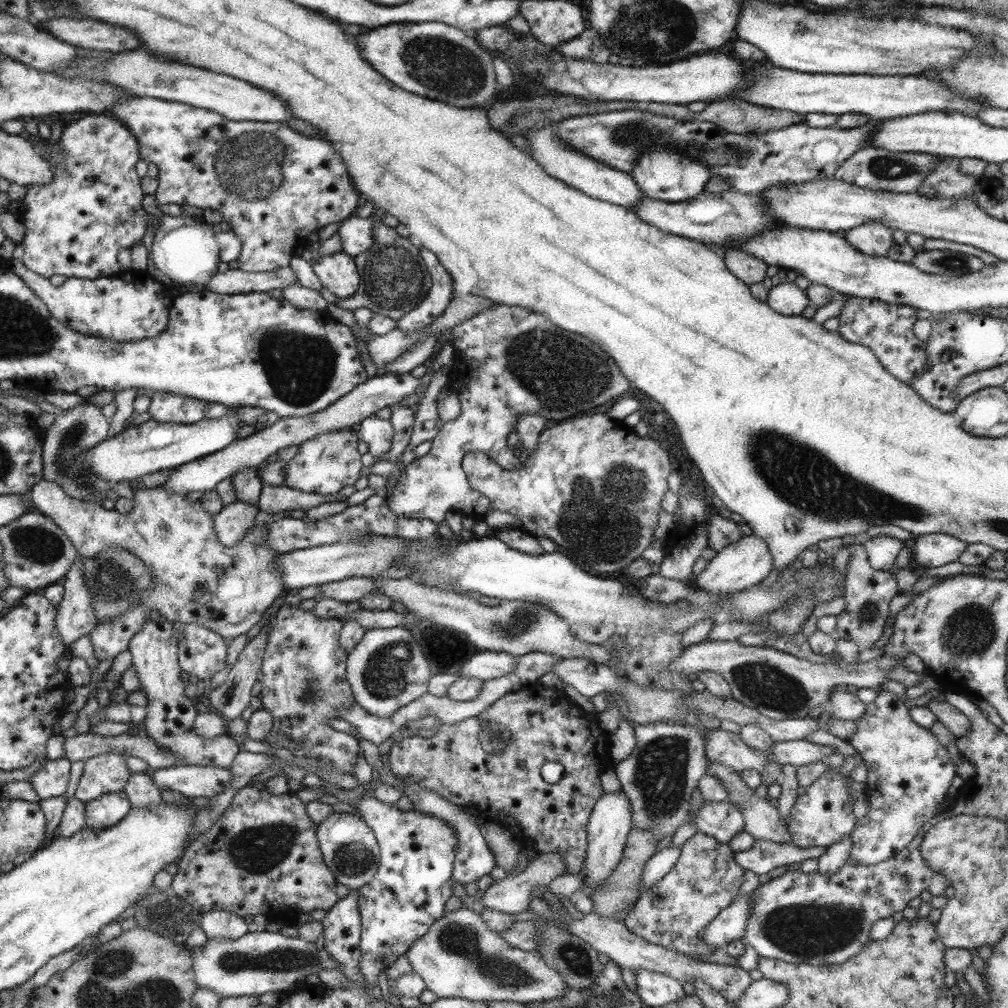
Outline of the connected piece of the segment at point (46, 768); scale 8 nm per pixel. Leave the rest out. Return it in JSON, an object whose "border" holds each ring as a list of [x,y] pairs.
{"border":[[[63,756],[59,760],[45,760],[45,764],[39,768],[39,772],[29,778],[29,782],[33,784],[33,790],[37,792],[37,796],[41,800],[61,796],[67,790],[69,762],[71,760],[67,760]]]}

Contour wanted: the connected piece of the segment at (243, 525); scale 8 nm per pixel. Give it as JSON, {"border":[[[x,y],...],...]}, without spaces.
{"border":[[[233,500],[229,506],[223,506],[223,510],[213,518],[217,542],[221,542],[221,546],[225,548],[231,548],[237,542],[241,542],[245,532],[255,524],[253,518],[257,512],[259,512],[257,506],[245,504],[241,500]]]}

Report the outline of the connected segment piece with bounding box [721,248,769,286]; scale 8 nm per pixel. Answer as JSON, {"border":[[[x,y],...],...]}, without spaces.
{"border":[[[731,248],[727,252],[721,252],[721,258],[725,260],[727,270],[733,276],[737,276],[741,282],[745,282],[747,286],[759,284],[765,278],[765,270],[769,268],[765,262],[749,256],[747,252],[735,250],[735,248]]]}

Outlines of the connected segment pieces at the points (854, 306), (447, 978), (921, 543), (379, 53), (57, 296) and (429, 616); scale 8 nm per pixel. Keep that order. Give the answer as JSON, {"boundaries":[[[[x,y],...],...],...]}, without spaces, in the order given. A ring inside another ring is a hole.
{"boundaries":[[[[847,296],[847,298],[849,298],[847,304],[837,316],[839,318],[837,334],[849,340],[851,344],[861,344],[869,348],[891,376],[895,376],[897,380],[909,386],[909,382],[915,376],[927,370],[925,342],[919,340],[913,332],[913,324],[917,322],[915,318],[917,310],[901,304],[885,304],[873,298],[857,298],[857,296]]],[[[471,910],[447,912],[443,918],[429,926],[427,936],[421,936],[413,944],[405,958],[415,974],[425,982],[437,998],[461,998],[471,1002],[517,1002],[531,1004],[553,1000],[567,994],[567,984],[563,976],[549,968],[537,952],[521,952],[505,944],[505,940],[487,930],[479,914]]],[[[945,534],[915,536],[911,564],[915,568],[939,568],[949,562],[957,562],[959,554],[965,552],[965,548],[967,548],[965,542]]],[[[439,22],[389,24],[365,30],[365,34],[357,36],[357,44],[361,44],[361,58],[369,62],[369,66],[409,94],[453,108],[475,110],[479,104],[493,100],[499,92],[491,54],[483,50],[473,36],[465,36],[459,28]]],[[[7,260],[13,272],[49,306],[49,312],[59,322],[67,324],[71,330],[81,332],[85,336],[105,338],[111,342],[127,344],[137,340],[151,340],[167,330],[167,318],[173,294],[161,282],[149,278],[149,274],[141,274],[137,270],[121,270],[115,276],[99,278],[99,280],[83,280],[83,278],[65,278],[63,284],[51,286],[47,278],[31,272],[23,260]]],[[[383,574],[383,576],[375,576],[373,580],[377,584],[377,594],[385,594],[391,602],[403,604],[407,612],[417,614],[421,620],[467,634],[479,652],[507,652],[513,656],[543,652],[543,654],[553,654],[557,658],[589,658],[595,664],[611,666],[613,658],[607,646],[587,644],[573,638],[569,634],[569,624],[555,612],[543,608],[541,604],[533,604],[525,600],[501,600],[499,606],[483,606],[483,602],[477,602],[475,598],[469,596],[427,588],[419,584],[413,576],[407,576],[403,580],[389,580]]]]}

